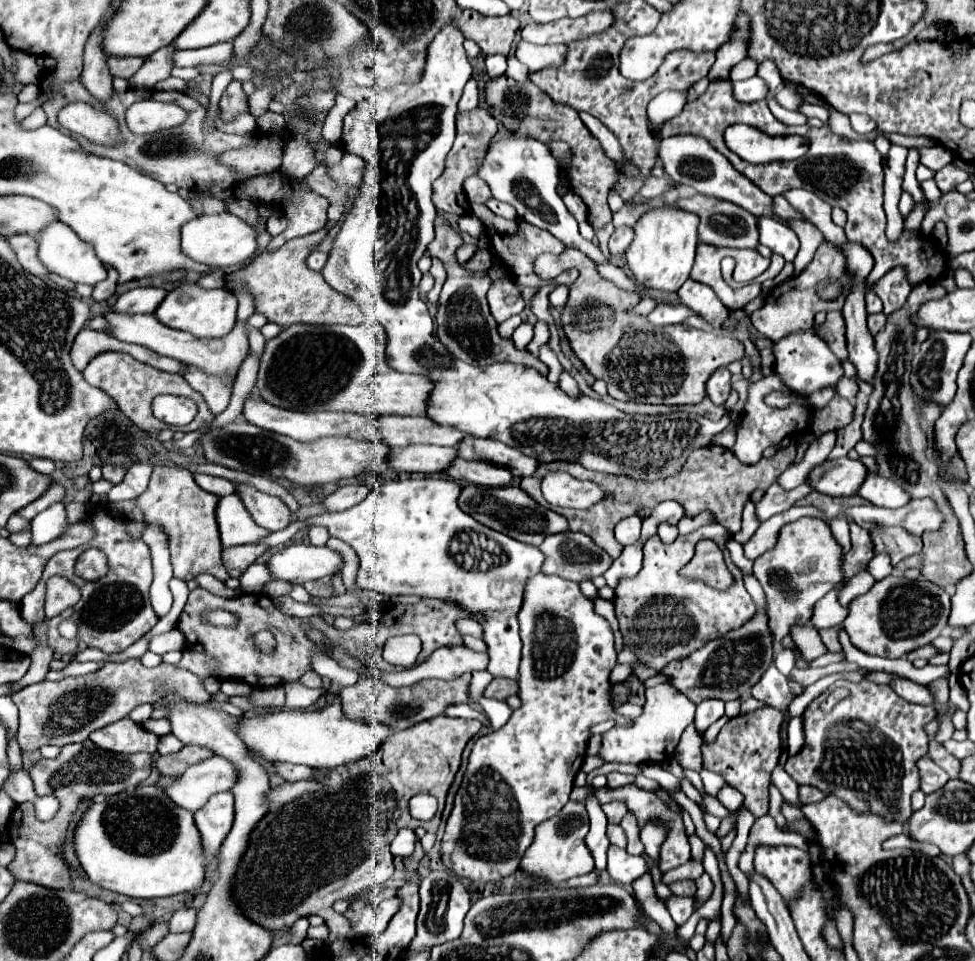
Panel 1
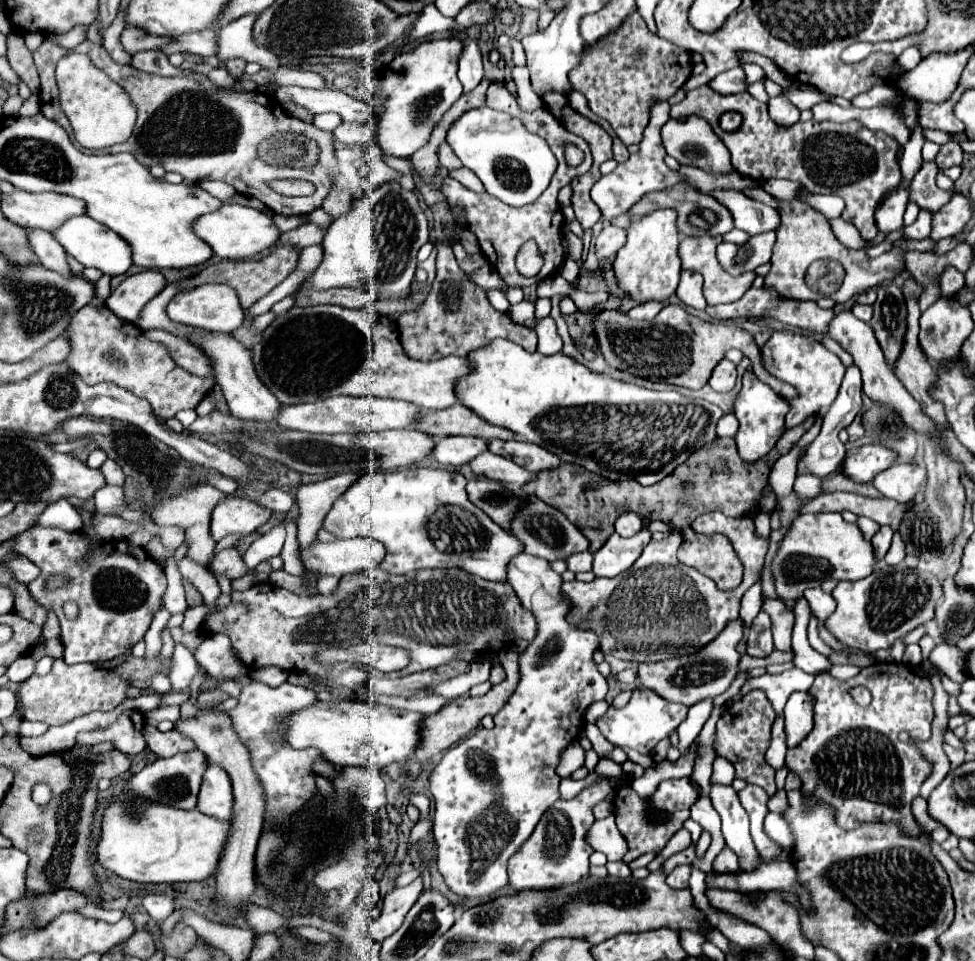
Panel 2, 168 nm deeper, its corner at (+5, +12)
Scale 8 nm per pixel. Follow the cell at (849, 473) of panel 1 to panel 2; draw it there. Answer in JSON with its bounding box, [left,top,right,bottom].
[844,445,898,483]

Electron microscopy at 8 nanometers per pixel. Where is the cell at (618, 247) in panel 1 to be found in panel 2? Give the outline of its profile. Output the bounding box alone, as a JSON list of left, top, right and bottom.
[596,223,626,259]

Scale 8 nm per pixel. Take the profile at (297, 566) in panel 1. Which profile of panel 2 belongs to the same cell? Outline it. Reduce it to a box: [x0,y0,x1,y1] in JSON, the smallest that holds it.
[300,537,386,577]

